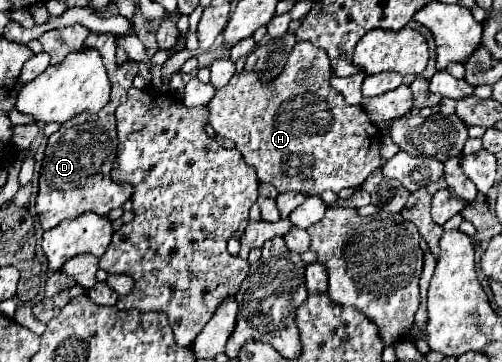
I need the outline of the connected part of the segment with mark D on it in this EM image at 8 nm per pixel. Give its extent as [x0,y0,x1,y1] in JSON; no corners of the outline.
[36,33,138,231]

